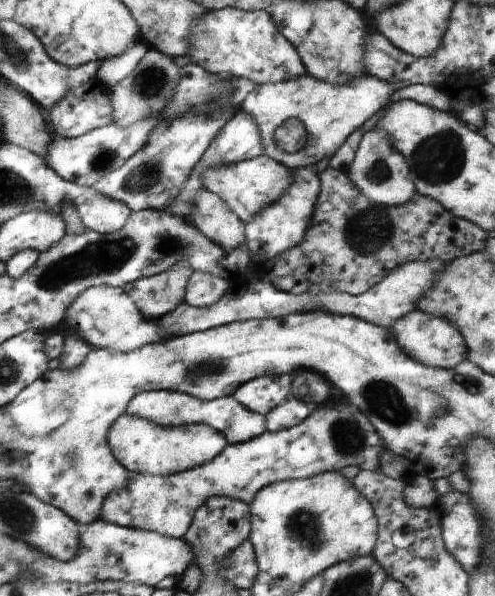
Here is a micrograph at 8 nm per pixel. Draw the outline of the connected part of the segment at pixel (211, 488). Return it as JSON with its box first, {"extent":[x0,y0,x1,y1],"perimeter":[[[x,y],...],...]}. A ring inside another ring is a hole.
{"extent":[100,403,386,539],"perimeter":[[[348,403],[348,407],[342,405],[338,409],[320,405],[299,425],[277,432],[266,431],[259,438],[238,443],[238,445],[227,444],[223,453],[219,454],[212,462],[204,463],[204,465],[196,466],[188,471],[169,476],[130,471],[128,485],[124,489],[108,495],[100,518],[122,527],[152,531],[166,535],[166,537],[182,539],[195,519],[195,511],[211,497],[221,495],[249,504],[252,503],[252,499],[260,490],[279,481],[306,479],[331,471],[340,472],[342,468],[348,466],[356,466],[361,470],[379,471],[380,453],[385,448],[386,444],[371,420],[367,418],[366,414],[362,415],[358,408],[352,409],[351,403]]]}

